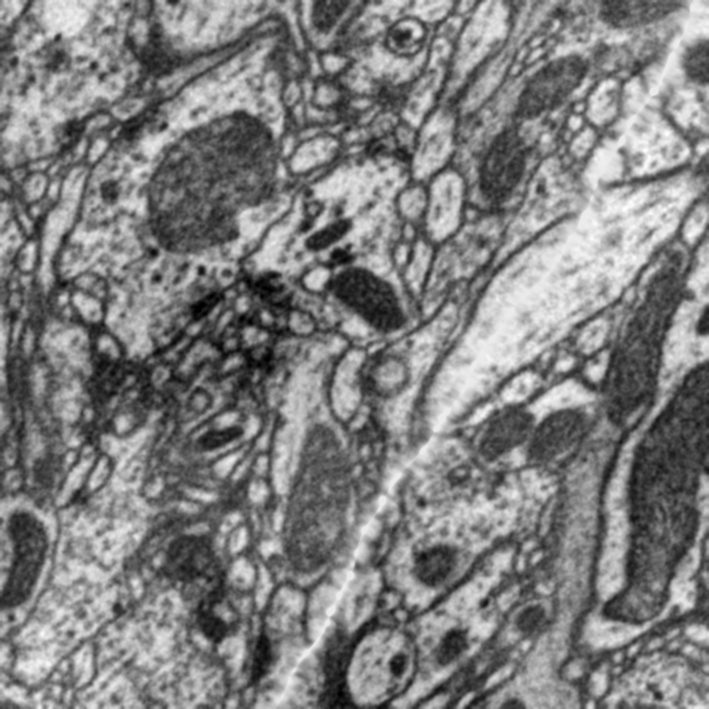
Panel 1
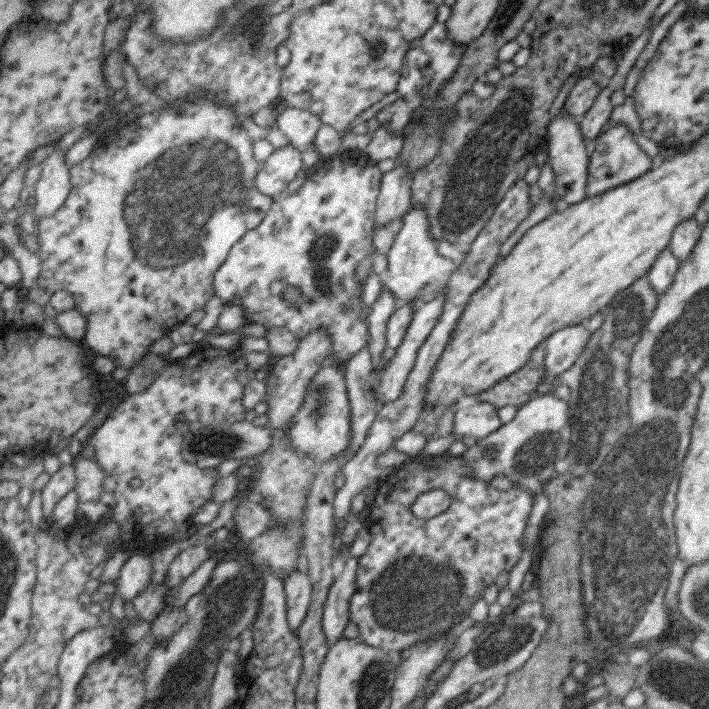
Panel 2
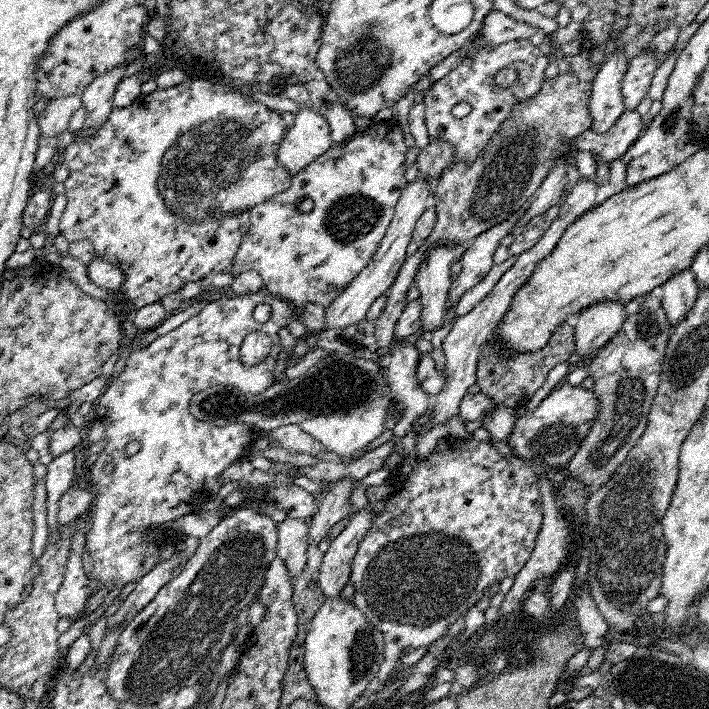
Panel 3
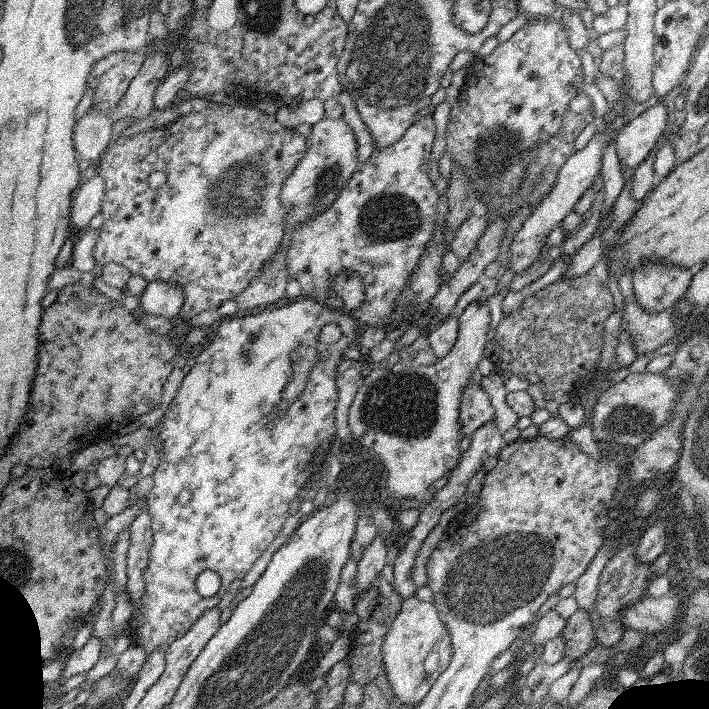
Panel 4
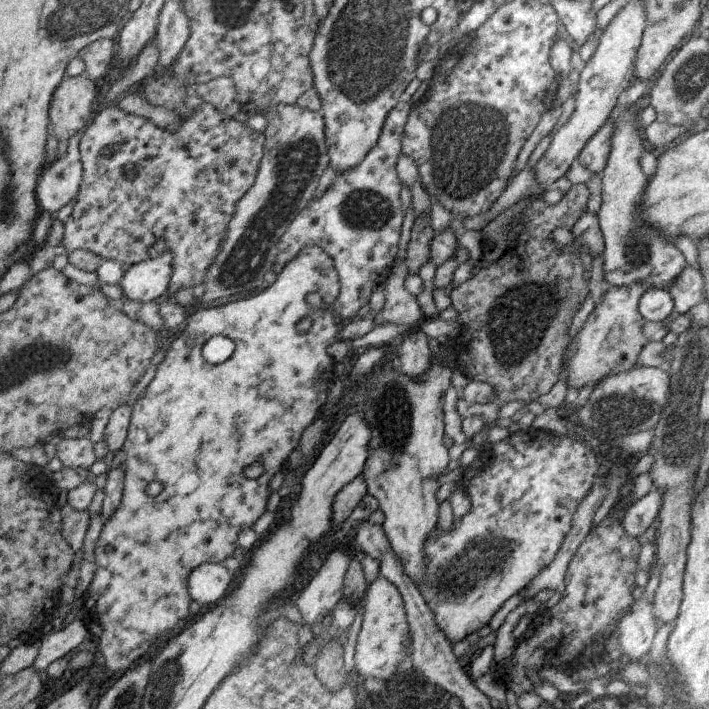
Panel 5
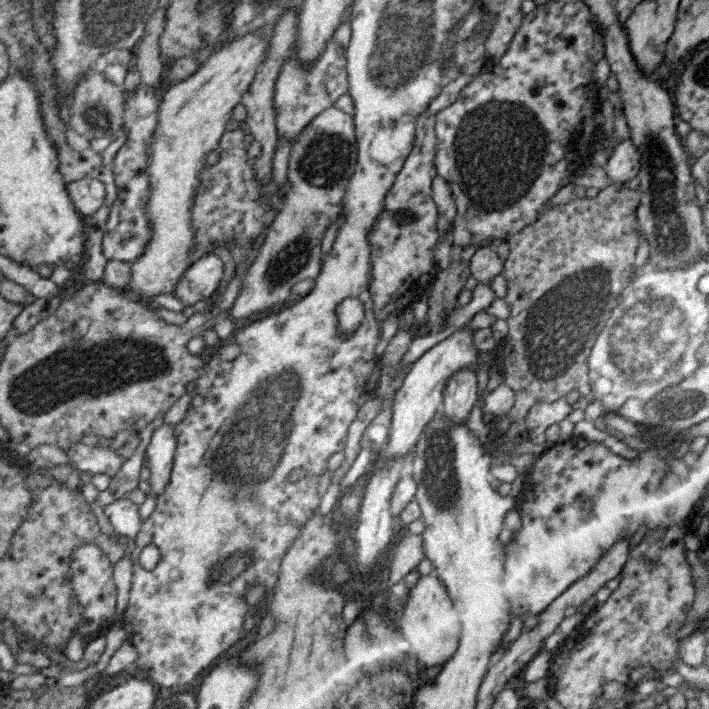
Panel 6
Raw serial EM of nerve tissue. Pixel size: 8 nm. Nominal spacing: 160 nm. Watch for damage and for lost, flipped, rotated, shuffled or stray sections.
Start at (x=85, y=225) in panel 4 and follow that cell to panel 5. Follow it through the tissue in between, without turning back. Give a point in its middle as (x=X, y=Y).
(x=59, y=185)

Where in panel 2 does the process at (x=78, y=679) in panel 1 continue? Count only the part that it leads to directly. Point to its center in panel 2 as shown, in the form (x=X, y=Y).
(x=87, y=647)

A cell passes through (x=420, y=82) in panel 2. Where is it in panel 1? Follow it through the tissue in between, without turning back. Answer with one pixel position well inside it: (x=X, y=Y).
(x=422, y=95)

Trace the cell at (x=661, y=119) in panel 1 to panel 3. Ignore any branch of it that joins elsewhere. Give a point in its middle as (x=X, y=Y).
(x=654, y=156)

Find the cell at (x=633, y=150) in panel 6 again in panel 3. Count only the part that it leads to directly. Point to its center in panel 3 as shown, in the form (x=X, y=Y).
(x=618, y=139)

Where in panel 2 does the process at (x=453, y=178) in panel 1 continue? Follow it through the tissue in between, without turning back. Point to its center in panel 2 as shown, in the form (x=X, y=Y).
(x=413, y=262)

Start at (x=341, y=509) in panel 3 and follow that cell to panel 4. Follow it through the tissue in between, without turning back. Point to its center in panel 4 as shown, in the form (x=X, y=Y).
(x=374, y=561)

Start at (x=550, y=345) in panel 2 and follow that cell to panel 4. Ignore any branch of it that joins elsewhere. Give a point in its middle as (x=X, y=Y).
(x=659, y=287)

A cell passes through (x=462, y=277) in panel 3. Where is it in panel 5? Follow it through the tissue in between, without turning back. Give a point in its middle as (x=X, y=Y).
(x=611, y=71)

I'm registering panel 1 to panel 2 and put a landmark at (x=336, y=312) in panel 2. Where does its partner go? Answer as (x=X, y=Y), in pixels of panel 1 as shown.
(x=365, y=297)

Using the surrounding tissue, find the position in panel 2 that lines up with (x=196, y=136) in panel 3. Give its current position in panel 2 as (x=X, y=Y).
(x=165, y=173)

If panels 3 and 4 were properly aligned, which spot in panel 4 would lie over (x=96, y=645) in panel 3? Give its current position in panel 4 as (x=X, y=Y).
(x=167, y=673)

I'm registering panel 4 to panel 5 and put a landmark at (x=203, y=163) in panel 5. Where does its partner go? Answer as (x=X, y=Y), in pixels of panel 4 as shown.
(x=230, y=172)

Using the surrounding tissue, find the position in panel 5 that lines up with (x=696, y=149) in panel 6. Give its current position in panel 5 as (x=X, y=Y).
(x=663, y=149)

